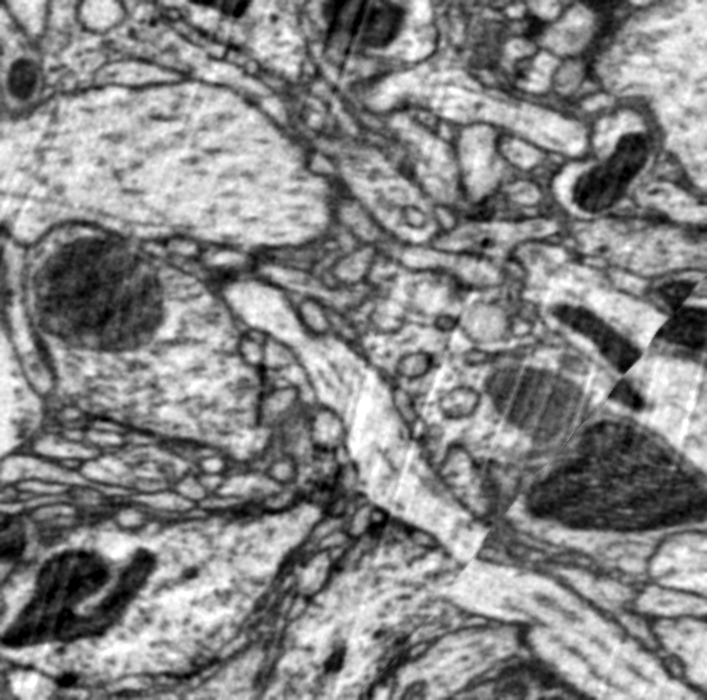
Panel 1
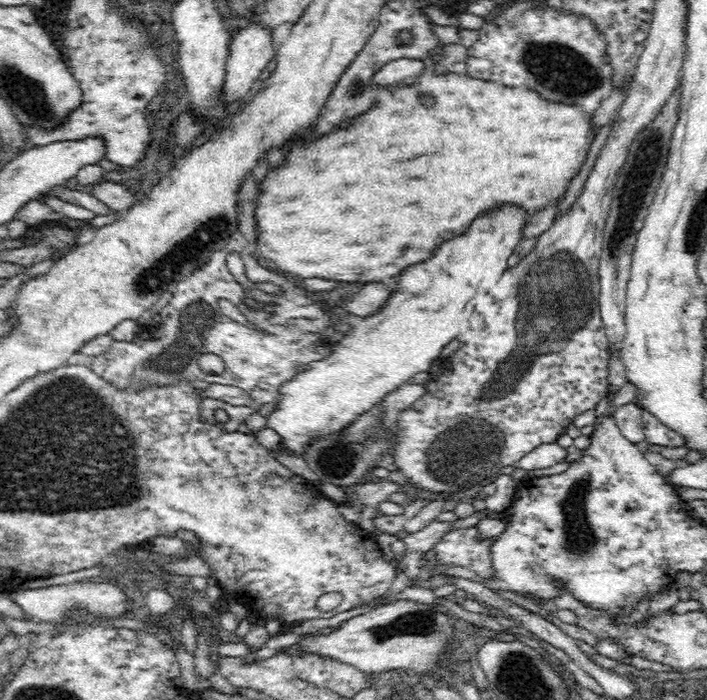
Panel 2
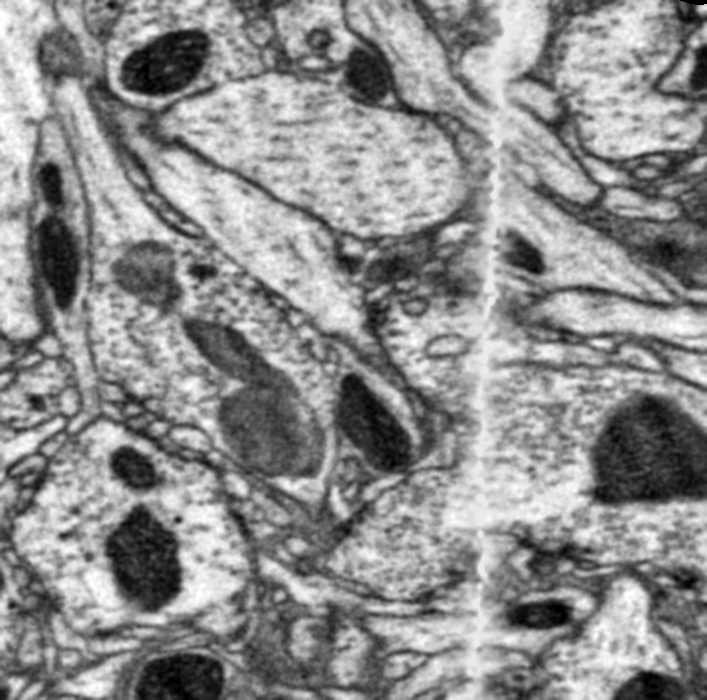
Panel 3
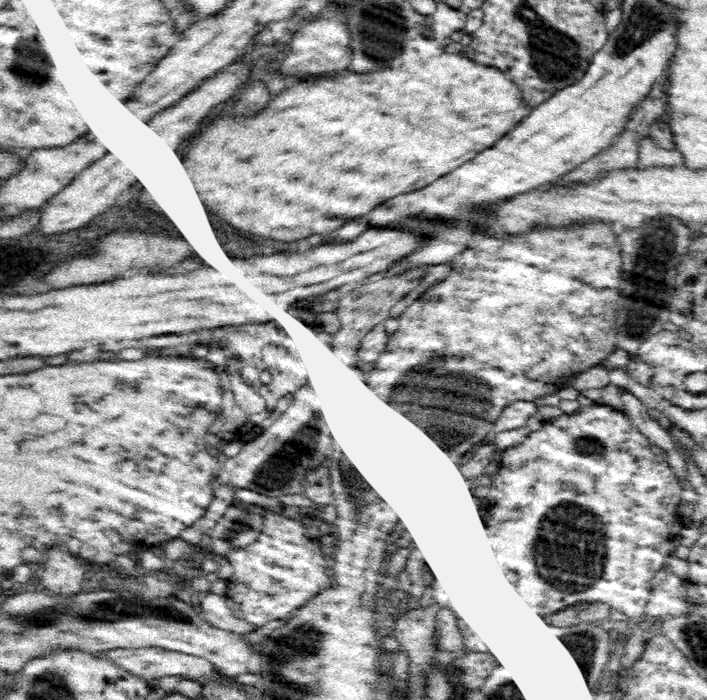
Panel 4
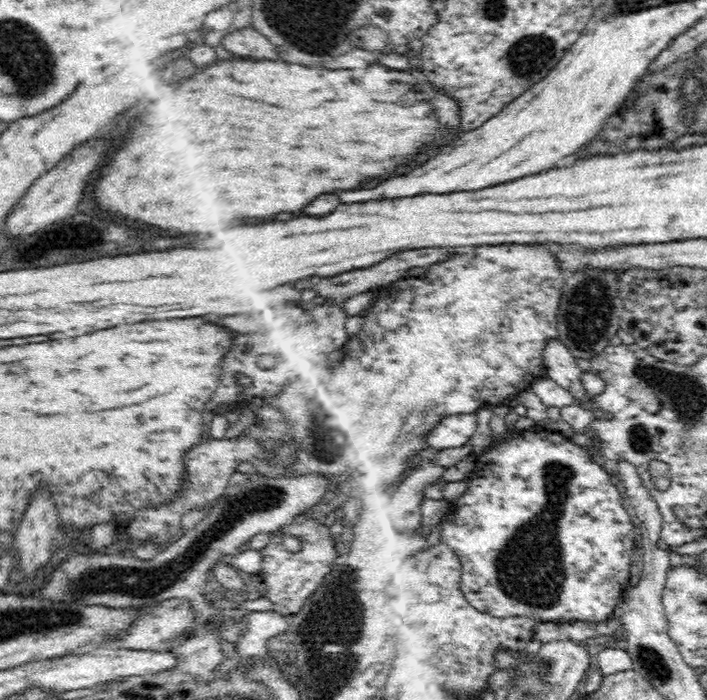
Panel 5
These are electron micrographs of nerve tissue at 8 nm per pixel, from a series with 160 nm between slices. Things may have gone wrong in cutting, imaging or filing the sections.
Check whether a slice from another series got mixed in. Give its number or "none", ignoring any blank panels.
none

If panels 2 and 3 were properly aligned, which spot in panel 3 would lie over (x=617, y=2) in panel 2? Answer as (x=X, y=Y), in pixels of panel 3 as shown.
(x=95, y=3)

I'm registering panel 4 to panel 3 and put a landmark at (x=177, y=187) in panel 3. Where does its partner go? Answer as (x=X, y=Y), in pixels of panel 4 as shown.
(x=549, y=178)

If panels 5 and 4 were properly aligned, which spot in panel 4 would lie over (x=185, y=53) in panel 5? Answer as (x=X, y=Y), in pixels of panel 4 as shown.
(x=242, y=55)

